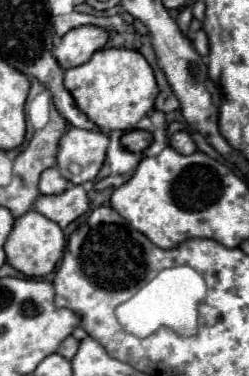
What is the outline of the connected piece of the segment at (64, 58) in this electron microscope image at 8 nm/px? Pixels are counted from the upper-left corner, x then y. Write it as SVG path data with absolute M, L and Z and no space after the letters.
M92 25L70 29L62 37L62 41L58 45L58 53L54 49L54 59L58 61L58 65L64 71L70 67L78 67L78 65L86 63L94 51L102 49L106 45L106 41L108 41L106 29L92 27Z

